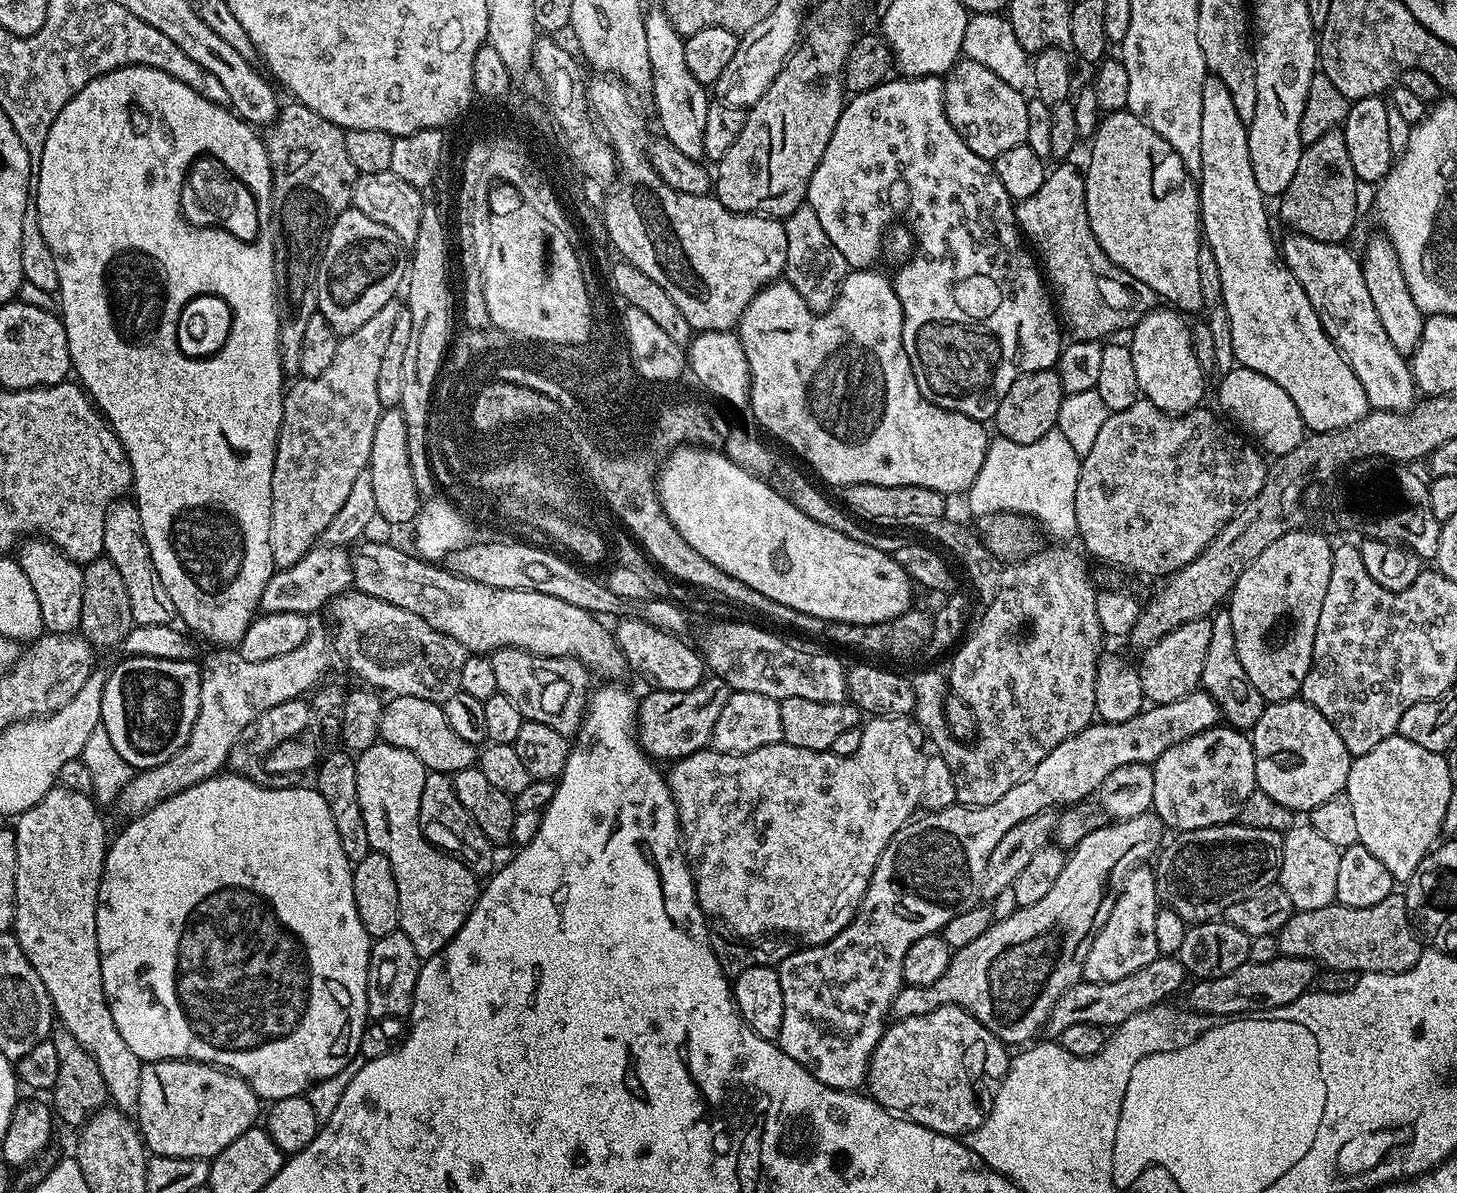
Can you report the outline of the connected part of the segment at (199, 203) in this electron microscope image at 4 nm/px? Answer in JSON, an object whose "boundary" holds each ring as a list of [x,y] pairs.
{"boundary":[[[210,155],[196,157],[189,164],[180,191],[180,209],[193,227],[217,227],[240,241],[255,243],[260,232],[260,205],[256,196],[221,160]]]}

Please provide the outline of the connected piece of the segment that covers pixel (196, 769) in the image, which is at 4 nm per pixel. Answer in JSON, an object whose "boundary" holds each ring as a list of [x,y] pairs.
{"boundary":[[[316,631],[308,635],[298,650],[278,654],[278,658],[266,658],[266,662],[246,662],[239,650],[212,650],[202,660],[198,718],[188,739],[164,758],[169,760],[161,759],[155,766],[137,771],[116,795],[114,808],[124,818],[140,816],[160,801],[217,775],[225,767],[228,754],[242,730],[255,724],[266,710],[282,702],[307,697],[307,692],[323,678],[331,660],[334,660],[334,648],[329,637],[327,640]]]}

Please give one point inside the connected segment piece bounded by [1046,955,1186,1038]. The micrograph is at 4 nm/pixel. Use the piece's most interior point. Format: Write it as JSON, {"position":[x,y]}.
{"position":[1102,1003]}

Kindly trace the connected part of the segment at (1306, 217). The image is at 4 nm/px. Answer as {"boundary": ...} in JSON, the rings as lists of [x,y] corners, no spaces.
{"boundary":[[[1343,131],[1327,132],[1318,138],[1318,142],[1307,145],[1298,158],[1298,170],[1294,170],[1294,178],[1290,178],[1290,186],[1286,186],[1284,195],[1279,197],[1280,216],[1289,224],[1291,231],[1314,238],[1318,242],[1344,244],[1356,224],[1356,188],[1358,181],[1354,174],[1354,166],[1350,166],[1350,153],[1346,150],[1346,138]]]}

